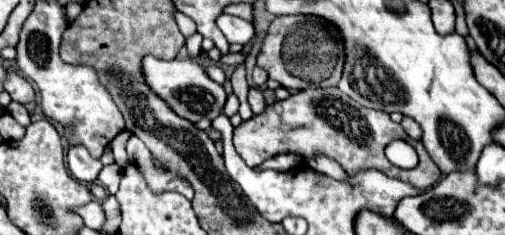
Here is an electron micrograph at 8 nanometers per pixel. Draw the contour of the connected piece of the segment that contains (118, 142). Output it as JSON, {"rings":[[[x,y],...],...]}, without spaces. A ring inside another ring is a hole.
{"rings":[[[122,131],[112,143],[110,143],[110,147],[112,147],[112,153],[114,153],[114,157],[116,157],[116,163],[120,165],[120,167],[126,167],[130,161],[128,161],[128,157],[126,157],[126,141],[132,137],[132,133],[128,133],[128,131]]]}

